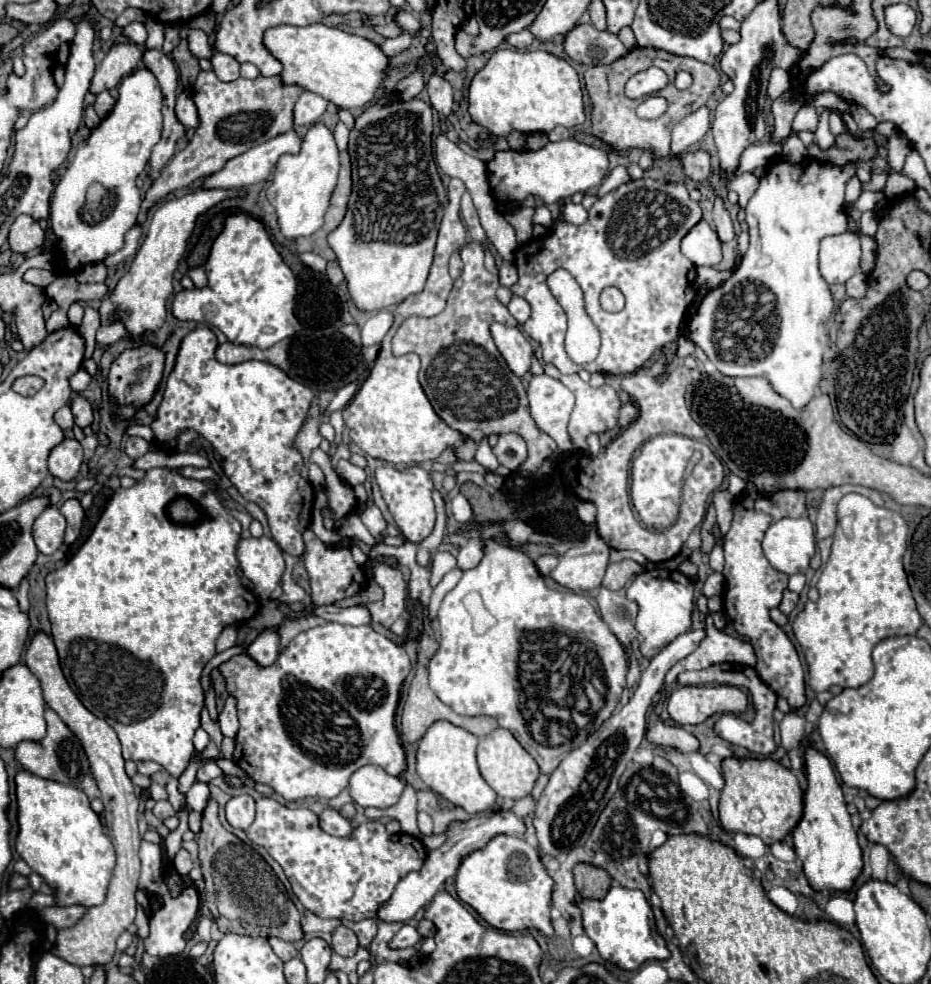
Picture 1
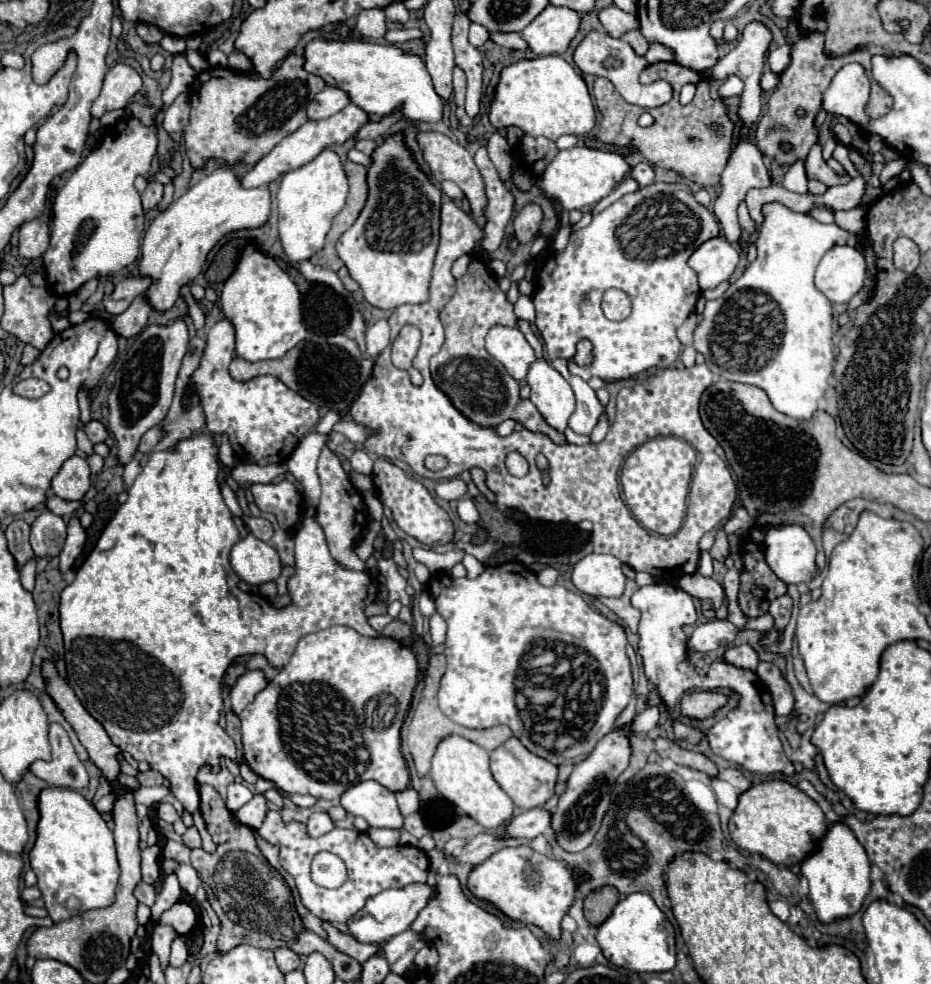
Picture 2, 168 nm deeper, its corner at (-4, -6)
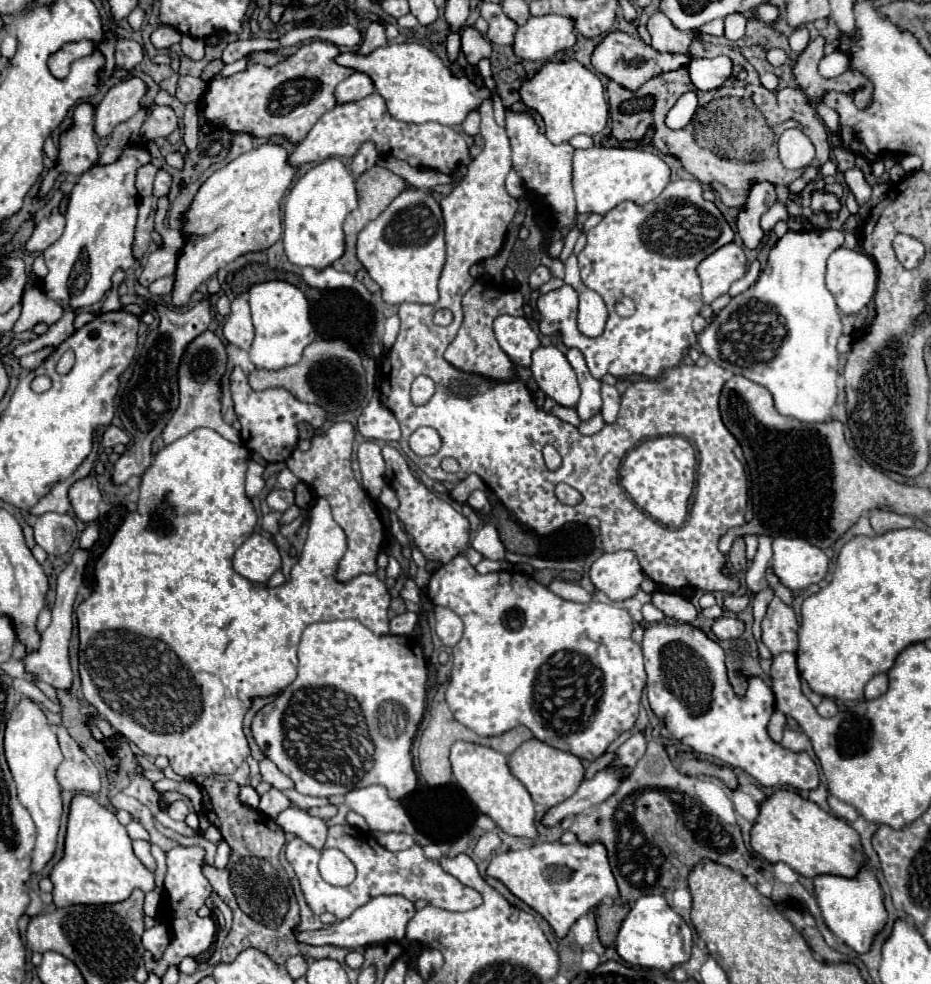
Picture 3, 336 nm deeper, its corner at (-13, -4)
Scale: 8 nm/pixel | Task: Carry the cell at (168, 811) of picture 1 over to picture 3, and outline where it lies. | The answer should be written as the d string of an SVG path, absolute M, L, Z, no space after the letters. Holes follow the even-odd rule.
M174 801L170 807L168 807L168 815L176 821L184 821L186 815L188 815L188 807L184 801Z

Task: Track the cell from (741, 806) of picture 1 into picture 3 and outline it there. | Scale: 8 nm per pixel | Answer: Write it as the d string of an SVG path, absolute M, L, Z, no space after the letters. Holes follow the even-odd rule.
M776 789L760 803L760 813L750 831L750 845L766 861L782 861L804 877L816 877L822 873L854 877L866 863L858 833L846 825L844 819L834 817L832 813L820 809L814 801L788 789Z

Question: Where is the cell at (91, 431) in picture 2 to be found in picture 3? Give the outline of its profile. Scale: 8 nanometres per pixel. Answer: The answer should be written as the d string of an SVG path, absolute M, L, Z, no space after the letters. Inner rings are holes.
M110 425L110 427L106 427L106 431L104 431L104 435L102 435L102 445L104 447L114 447L116 443L128 443L130 439L128 439L128 435L122 431L122 429L118 429L118 427L114 427L114 425Z

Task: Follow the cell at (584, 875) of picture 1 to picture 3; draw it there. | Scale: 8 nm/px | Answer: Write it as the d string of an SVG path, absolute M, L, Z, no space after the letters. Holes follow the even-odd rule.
M602 903L596 909L596 923L598 923L598 935L602 945L612 945L616 939L616 933L624 921L624 917L628 915L630 905L618 905L618 903Z

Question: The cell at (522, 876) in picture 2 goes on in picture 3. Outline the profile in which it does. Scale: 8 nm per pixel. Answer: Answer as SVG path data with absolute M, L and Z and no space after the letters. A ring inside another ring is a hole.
M540 843L522 851L504 851L492 857L486 873L502 881L520 901L538 911L552 925L558 937L566 937L572 923L580 915L586 915L604 897L618 895L606 849L600 843L594 847L586 847L582 843Z

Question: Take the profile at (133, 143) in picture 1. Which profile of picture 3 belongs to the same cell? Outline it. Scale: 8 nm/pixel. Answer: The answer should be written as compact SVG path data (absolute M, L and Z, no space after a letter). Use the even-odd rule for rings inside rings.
M136 143L126 147L126 151L122 151L122 155L110 163L110 165L100 165L96 163L92 169L88 169L80 181L74 185L72 193L70 193L70 201L68 201L68 209L66 209L66 229L64 235L52 243L44 253L44 261L48 267L48 275L42 281L44 293L58 301L62 307L70 305L74 309L88 309L94 303L98 303L112 287L112 275L122 269L130 269L134 265L134 227L136 227L136 215L138 215L138 191L134 187L134 179L136 179L136 171L142 165L148 165L152 161L150 149L146 143Z

